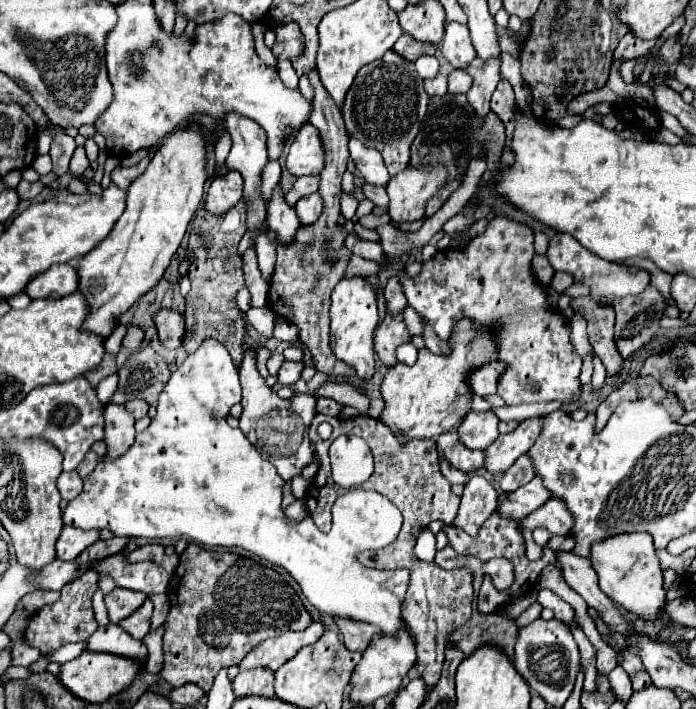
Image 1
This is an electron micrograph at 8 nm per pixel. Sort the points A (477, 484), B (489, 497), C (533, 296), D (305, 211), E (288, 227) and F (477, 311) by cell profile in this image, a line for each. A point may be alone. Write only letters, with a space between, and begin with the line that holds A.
A B
C F
D
E

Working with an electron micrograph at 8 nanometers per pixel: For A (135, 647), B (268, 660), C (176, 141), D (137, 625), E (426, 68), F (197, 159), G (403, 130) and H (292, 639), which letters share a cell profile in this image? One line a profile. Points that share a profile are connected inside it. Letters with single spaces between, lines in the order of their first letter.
A
B H
C F
D
E
G

